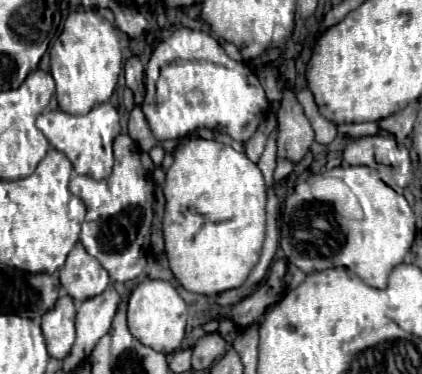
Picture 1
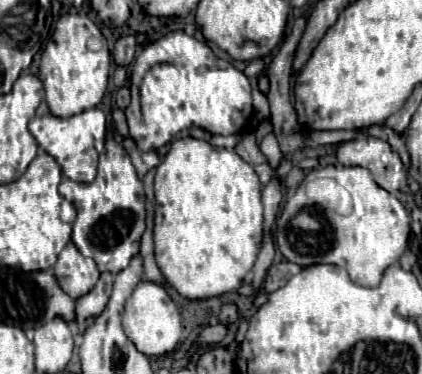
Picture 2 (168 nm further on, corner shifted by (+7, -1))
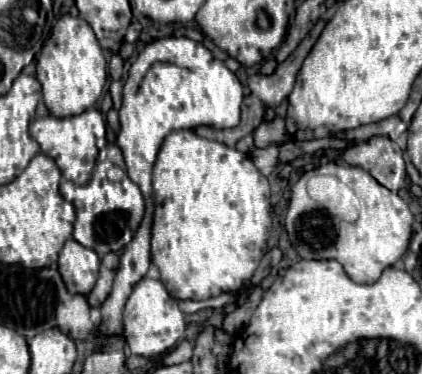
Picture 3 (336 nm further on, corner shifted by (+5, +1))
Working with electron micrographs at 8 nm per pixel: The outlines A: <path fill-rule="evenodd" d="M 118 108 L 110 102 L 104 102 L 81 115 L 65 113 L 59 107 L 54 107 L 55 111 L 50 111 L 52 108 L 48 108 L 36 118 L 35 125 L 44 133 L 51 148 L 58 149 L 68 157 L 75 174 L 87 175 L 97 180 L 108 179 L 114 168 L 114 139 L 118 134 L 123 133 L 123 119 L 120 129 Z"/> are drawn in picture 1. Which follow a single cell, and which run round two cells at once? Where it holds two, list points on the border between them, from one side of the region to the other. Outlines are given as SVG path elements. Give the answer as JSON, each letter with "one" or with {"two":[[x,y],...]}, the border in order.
{"A":"one"}

